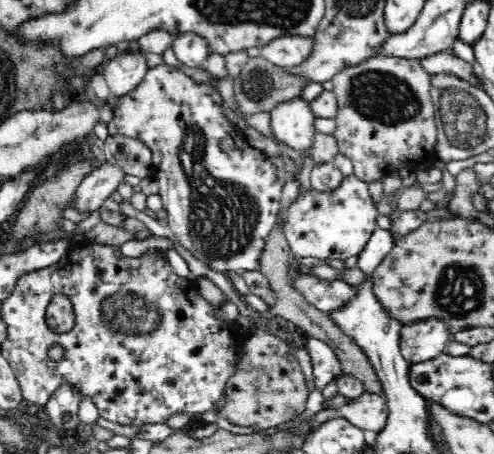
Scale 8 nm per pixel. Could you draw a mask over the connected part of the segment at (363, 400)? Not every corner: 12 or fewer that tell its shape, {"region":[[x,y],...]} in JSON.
{"region":[[363,392],[337,412],[317,412],[308,427],[342,417],[361,430],[379,433],[389,404]]}

